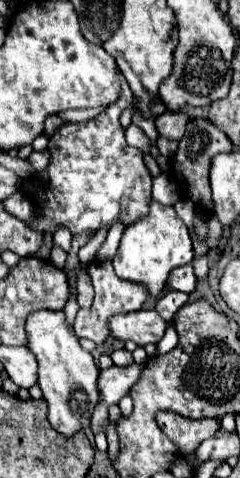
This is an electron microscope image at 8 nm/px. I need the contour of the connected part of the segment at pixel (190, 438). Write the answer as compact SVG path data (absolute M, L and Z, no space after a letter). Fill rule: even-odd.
M168 411L158 413L158 425L164 431L164 435L178 447L178 455L182 457L188 457L190 453L194 453L204 439L210 439L220 429L218 419L190 421L186 417L180 417Z

